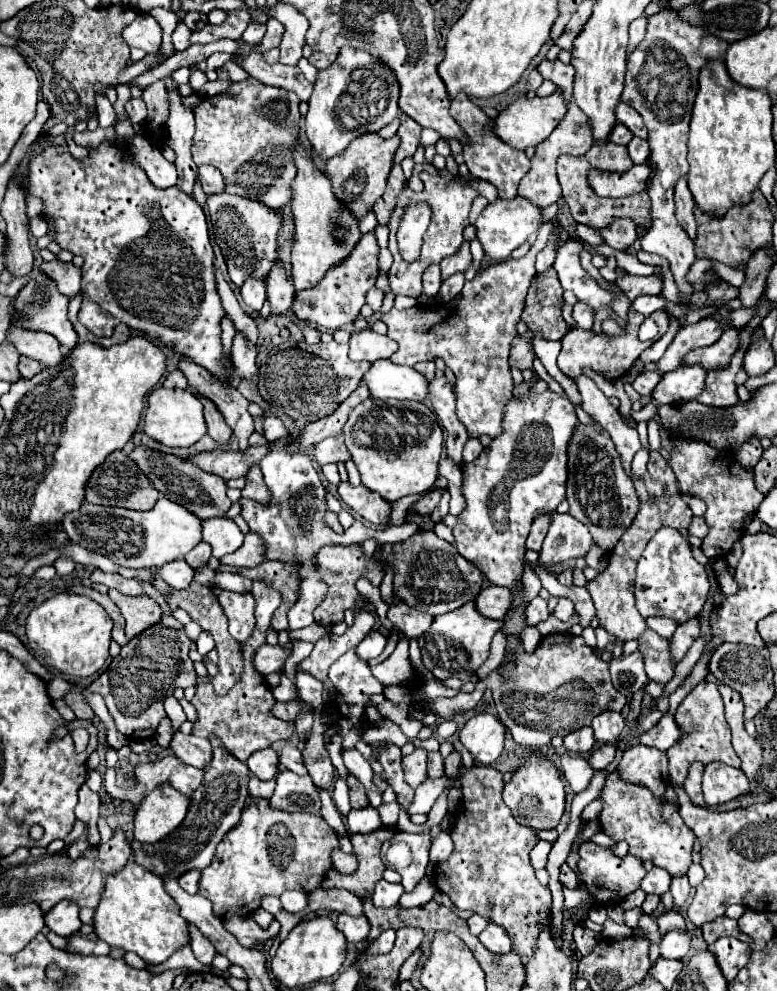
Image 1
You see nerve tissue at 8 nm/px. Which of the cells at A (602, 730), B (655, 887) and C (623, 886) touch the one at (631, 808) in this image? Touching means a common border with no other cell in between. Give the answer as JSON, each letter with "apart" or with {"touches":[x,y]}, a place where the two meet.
{"A":"apart","B":{"touches":[664,869]},"C":{"touches":[636,857]}}

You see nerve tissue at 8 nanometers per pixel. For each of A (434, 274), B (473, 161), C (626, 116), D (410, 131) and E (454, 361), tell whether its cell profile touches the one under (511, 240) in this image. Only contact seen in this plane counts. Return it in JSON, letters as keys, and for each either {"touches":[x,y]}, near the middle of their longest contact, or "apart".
{"A":"apart","B":{"touches":[508,199]},"C":"apart","D":"apart","E":{"touches":[501,259]}}

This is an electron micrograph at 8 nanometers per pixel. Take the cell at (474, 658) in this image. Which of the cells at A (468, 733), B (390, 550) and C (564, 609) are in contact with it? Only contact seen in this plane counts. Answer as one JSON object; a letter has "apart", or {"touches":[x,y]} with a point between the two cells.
{"A":"apart","B":{"touches":[454,609]},"C":"apart"}

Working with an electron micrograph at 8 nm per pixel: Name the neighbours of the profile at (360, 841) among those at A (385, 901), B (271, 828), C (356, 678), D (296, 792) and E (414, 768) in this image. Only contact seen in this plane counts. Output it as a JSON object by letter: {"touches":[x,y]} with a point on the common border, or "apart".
{"A":{"touches":[375,885]},"B":{"touches":[323,875]},"C":"apart","D":"apart","E":"apart"}

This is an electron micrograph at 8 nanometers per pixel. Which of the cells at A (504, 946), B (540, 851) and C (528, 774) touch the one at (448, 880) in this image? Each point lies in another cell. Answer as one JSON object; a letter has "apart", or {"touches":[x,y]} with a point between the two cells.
{"A":{"touches":[505,932]},"B":{"touches":[529,856]},"C":{"touches":[512,813]}}

